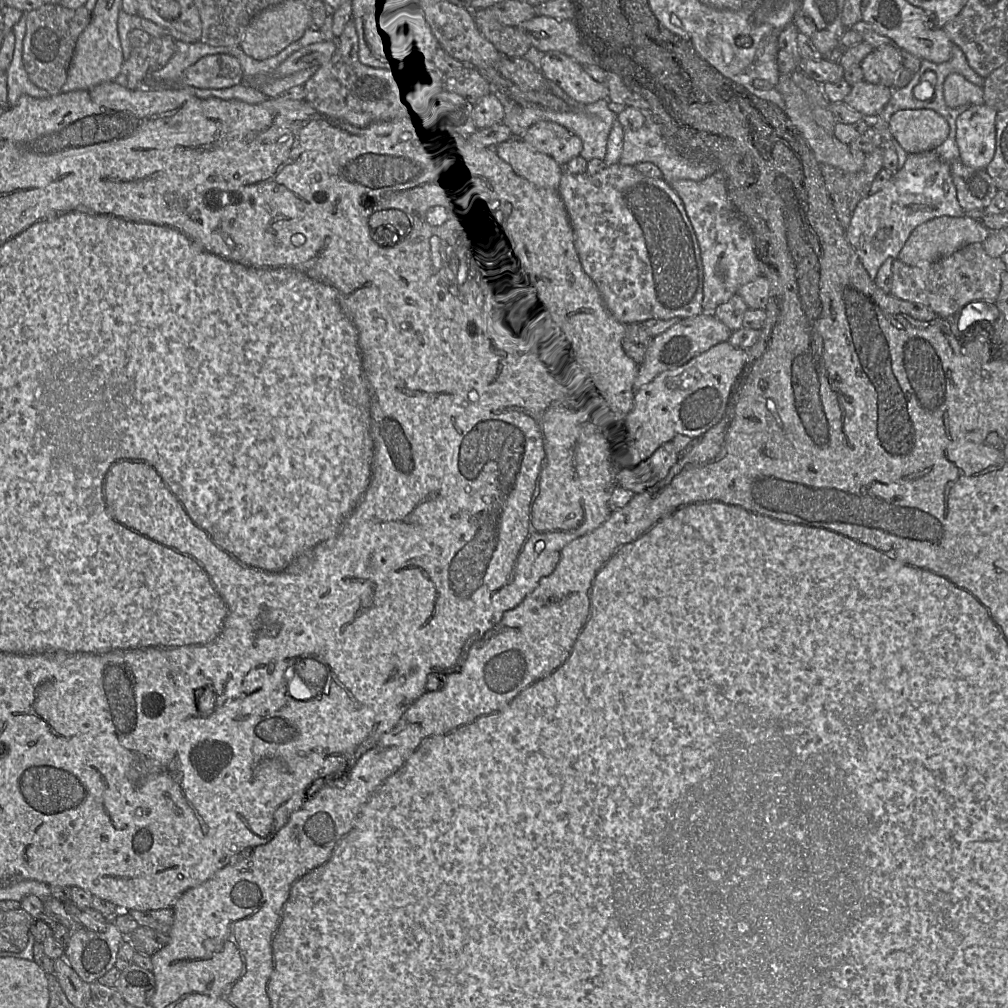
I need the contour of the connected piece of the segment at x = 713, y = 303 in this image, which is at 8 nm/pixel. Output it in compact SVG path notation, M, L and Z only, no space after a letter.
M717 171L700 181L676 180L670 186L682 200L699 244L703 265L702 310L711 313L717 306L729 301L741 286L761 276L754 237L748 225L734 210L728 197L725 176L721 171Z

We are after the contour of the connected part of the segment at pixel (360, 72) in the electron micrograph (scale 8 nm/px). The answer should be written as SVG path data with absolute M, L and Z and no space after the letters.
M352 17L345 25L342 34L336 38L336 47L330 61L320 66L315 75L303 85L306 89L306 101L318 112L357 127L366 127L372 123L391 121L413 115L413 95L416 83L412 74L407 69L381 69L364 65L358 55L358 33Z

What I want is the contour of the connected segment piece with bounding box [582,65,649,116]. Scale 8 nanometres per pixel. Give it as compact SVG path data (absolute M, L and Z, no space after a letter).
M599 65L582 66L594 80L607 86L609 91L608 101L636 108L648 116L648 102L642 96L628 88L617 74L607 71Z

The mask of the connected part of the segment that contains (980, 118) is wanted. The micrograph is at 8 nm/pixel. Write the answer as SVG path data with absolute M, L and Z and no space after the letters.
M986 104L969 106L956 120L956 143L960 160L968 167L985 170L996 150L996 117L994 108Z

